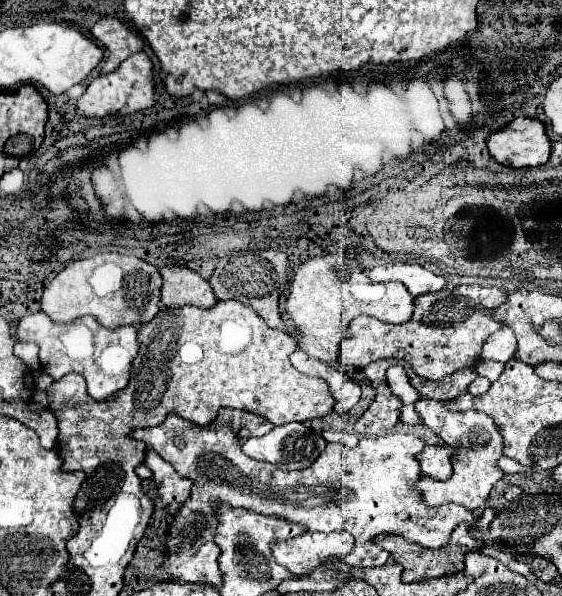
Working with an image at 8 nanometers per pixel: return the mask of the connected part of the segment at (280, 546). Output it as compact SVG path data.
M303 533L299 537L273 543L271 551L279 565L287 567L293 575L303 577L315 571L321 563L335 555L349 555L355 541L343 533Z

